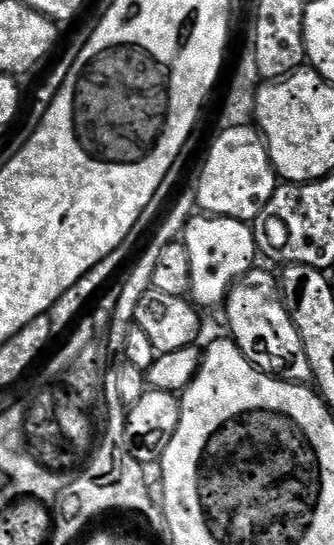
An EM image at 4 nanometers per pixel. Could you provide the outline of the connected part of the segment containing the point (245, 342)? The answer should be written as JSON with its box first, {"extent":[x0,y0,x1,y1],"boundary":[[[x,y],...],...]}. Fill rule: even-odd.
{"extent":[227,266,313,385],"boundary":[[[260,266],[253,267],[228,291],[227,308],[231,339],[254,367],[278,380],[289,380],[291,384],[307,385],[313,379],[310,358],[306,358],[304,343],[284,303],[282,284],[277,277],[275,280]]]}

